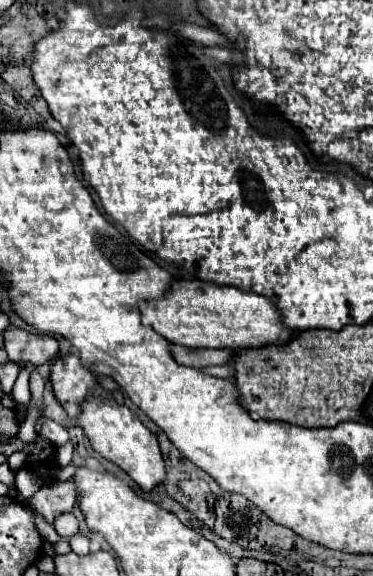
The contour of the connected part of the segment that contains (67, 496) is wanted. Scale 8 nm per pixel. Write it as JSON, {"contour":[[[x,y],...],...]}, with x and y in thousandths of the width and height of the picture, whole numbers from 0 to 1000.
{"contour":[[[193,832],[139,842],[139,845],[113,845],[102,856],[91,856],[80,866],[64,866],[59,859],[43,863],[64,877],[86,880],[123,908],[145,908],[150,894],[188,891],[198,873],[204,873],[204,849]]]}

